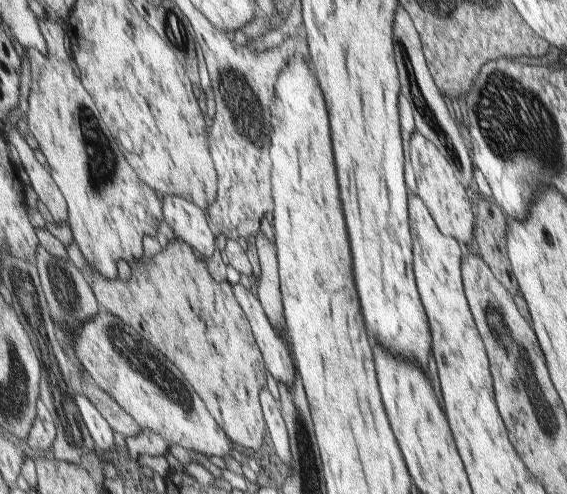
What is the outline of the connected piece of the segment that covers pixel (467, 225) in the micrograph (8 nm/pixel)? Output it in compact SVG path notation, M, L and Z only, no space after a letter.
M416 130L409 136L409 160L419 200L425 205L435 226L443 235L453 237L457 243L471 248L473 244L473 211L471 201L461 187L461 183L455 179L451 165L445 161L445 157L437 149L422 137Z

